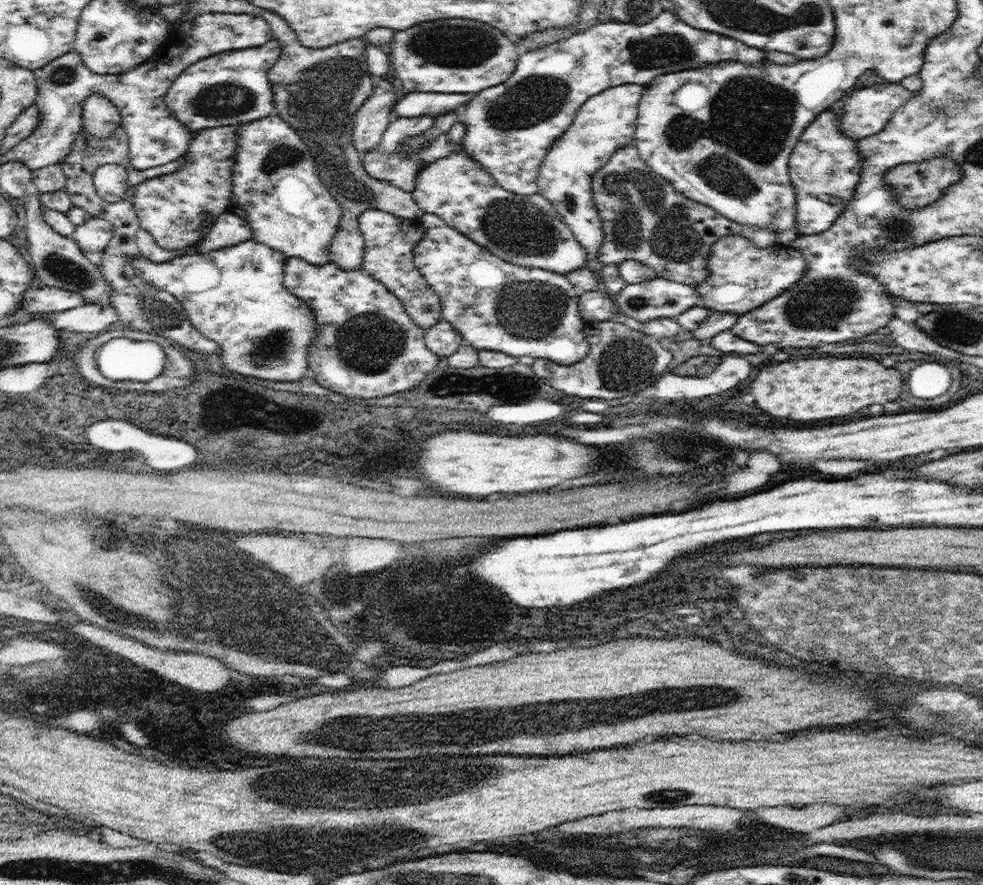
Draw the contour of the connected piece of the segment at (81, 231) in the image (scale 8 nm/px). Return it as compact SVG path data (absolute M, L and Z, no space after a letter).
M92 217L84 224L76 226L76 230L70 237L76 241L83 252L103 252L113 235L110 221Z

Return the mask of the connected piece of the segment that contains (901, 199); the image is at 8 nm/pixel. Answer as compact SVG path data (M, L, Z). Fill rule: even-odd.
M941 156L922 162L907 162L885 172L886 182L897 194L897 201L907 209L919 209L931 205L946 192L951 184L959 181L960 178L962 178L960 166L952 158L942 158Z

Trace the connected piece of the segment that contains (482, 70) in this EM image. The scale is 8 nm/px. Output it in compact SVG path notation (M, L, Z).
M445 18L411 26L406 30L396 31L391 44L390 55L393 72L402 81L406 92L462 92L479 93L484 88L499 85L512 76L519 55L516 44L511 42L500 30L482 21L469 18Z

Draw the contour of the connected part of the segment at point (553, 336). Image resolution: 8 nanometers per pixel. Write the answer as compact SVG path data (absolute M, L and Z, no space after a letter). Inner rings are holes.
M425 212L420 219L425 233L422 242L418 242L413 250L413 263L440 297L441 318L461 334L464 342L478 350L495 350L518 358L532 356L562 365L571 365L586 358L589 342L583 326L587 321L580 316L579 295L565 274L505 261L435 214Z

